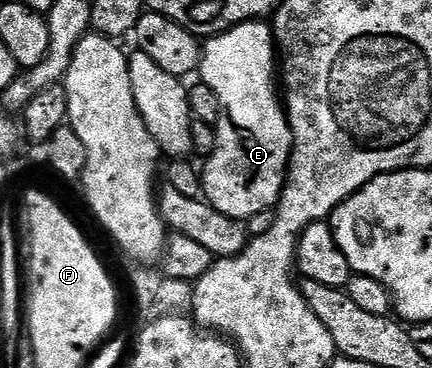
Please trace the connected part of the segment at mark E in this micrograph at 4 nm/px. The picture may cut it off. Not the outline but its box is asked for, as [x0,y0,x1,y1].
[200,22,294,222]

